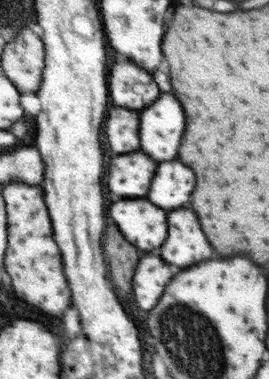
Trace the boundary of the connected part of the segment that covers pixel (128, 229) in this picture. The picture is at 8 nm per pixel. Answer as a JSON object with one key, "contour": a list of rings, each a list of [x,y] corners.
{"contour":[[[121,200],[111,207],[110,215],[135,246],[151,252],[165,244],[165,210],[151,200]]]}

